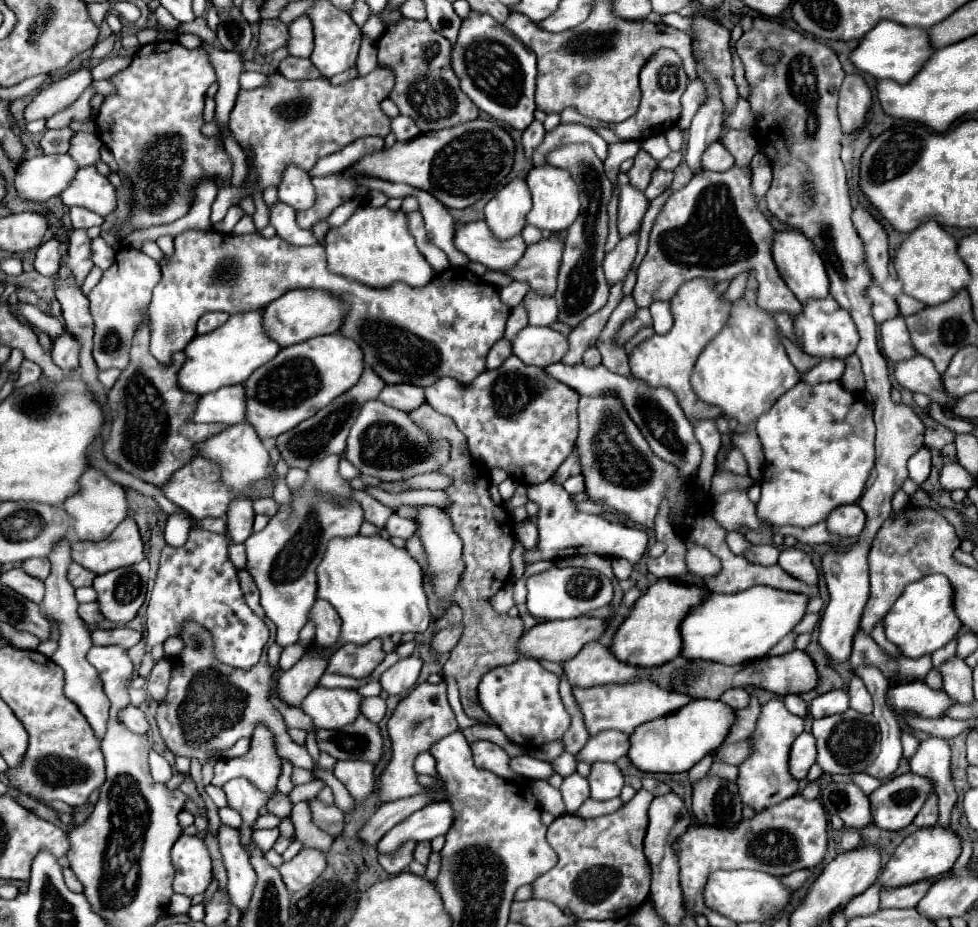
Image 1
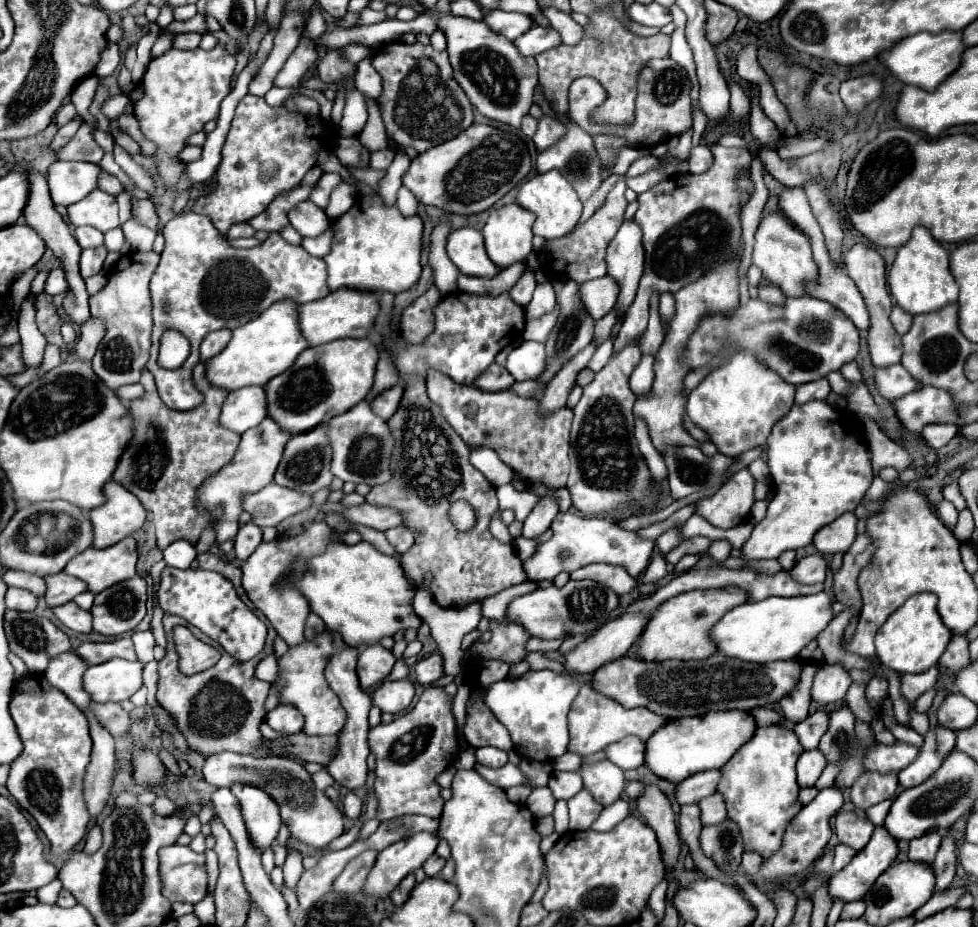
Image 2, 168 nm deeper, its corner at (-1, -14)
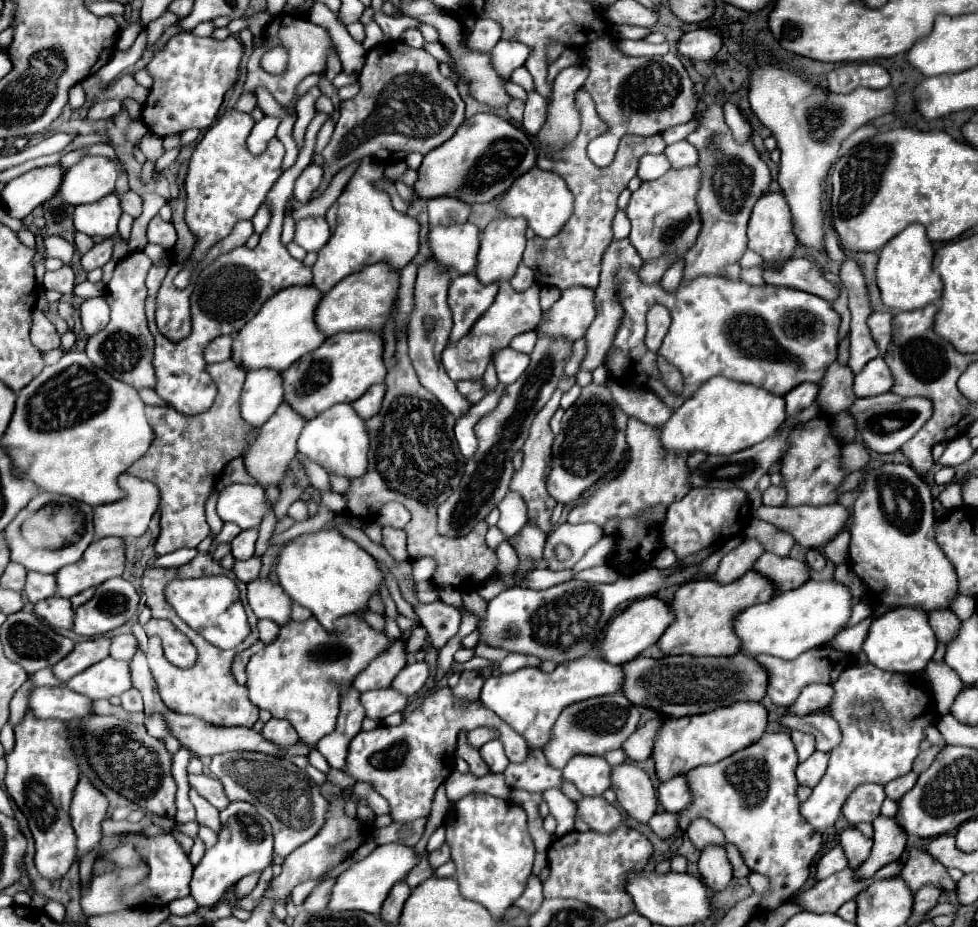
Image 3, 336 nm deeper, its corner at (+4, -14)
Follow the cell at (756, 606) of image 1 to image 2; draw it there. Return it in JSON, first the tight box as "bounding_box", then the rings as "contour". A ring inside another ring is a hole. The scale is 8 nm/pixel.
{"bounding_box":[710,592,832,664],"contour":[[[826,592],[798,598],[766,598],[728,610],[710,630],[710,640],[714,642],[718,654],[744,662],[766,664],[776,660],[792,660],[810,640],[816,638],[818,632],[828,626],[832,616],[832,600],[826,596]]]}

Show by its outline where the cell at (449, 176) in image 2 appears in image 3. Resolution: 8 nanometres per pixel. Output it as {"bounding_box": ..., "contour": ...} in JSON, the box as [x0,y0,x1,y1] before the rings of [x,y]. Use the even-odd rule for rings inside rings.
{"bounding_box":[415,112,537,204],"contour":[[[489,112],[475,114],[473,118],[465,120],[463,126],[459,126],[451,140],[431,150],[423,158],[423,164],[419,168],[421,178],[415,188],[425,200],[453,194],[467,204],[491,202],[501,196],[515,178],[533,168],[535,160],[537,150],[521,128]]]}

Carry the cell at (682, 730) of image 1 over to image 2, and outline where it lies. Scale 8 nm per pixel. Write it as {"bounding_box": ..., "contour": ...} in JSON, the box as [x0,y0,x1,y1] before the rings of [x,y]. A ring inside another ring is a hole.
{"bounding_box":[646,710,756,782],"contour":[[[728,710],[726,714],[704,714],[698,718],[678,718],[668,720],[660,730],[656,730],[646,742],[646,766],[668,782],[682,782],[692,774],[722,768],[734,752],[752,738],[756,730],[750,712]]]}

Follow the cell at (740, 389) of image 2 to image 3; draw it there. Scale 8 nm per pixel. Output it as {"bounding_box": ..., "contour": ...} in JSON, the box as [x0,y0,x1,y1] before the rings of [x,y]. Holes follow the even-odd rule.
{"bounding_box":[659,376,785,454],"contour":[[[723,376],[707,380],[671,418],[659,426],[659,440],[667,452],[735,454],[769,438],[785,422],[785,398],[769,394],[753,384],[741,384]]]}

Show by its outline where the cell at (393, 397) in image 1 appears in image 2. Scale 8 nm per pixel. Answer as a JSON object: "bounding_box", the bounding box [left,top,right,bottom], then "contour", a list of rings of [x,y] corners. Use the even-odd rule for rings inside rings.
{"bounding_box":[370,384,404,420],"contour":[[[402,384],[392,386],[390,390],[382,392],[376,400],[372,400],[370,408],[372,408],[378,416],[382,416],[384,420],[390,420],[392,414],[394,414],[394,410],[398,410],[398,402],[402,400],[402,390],[404,390]]]}

